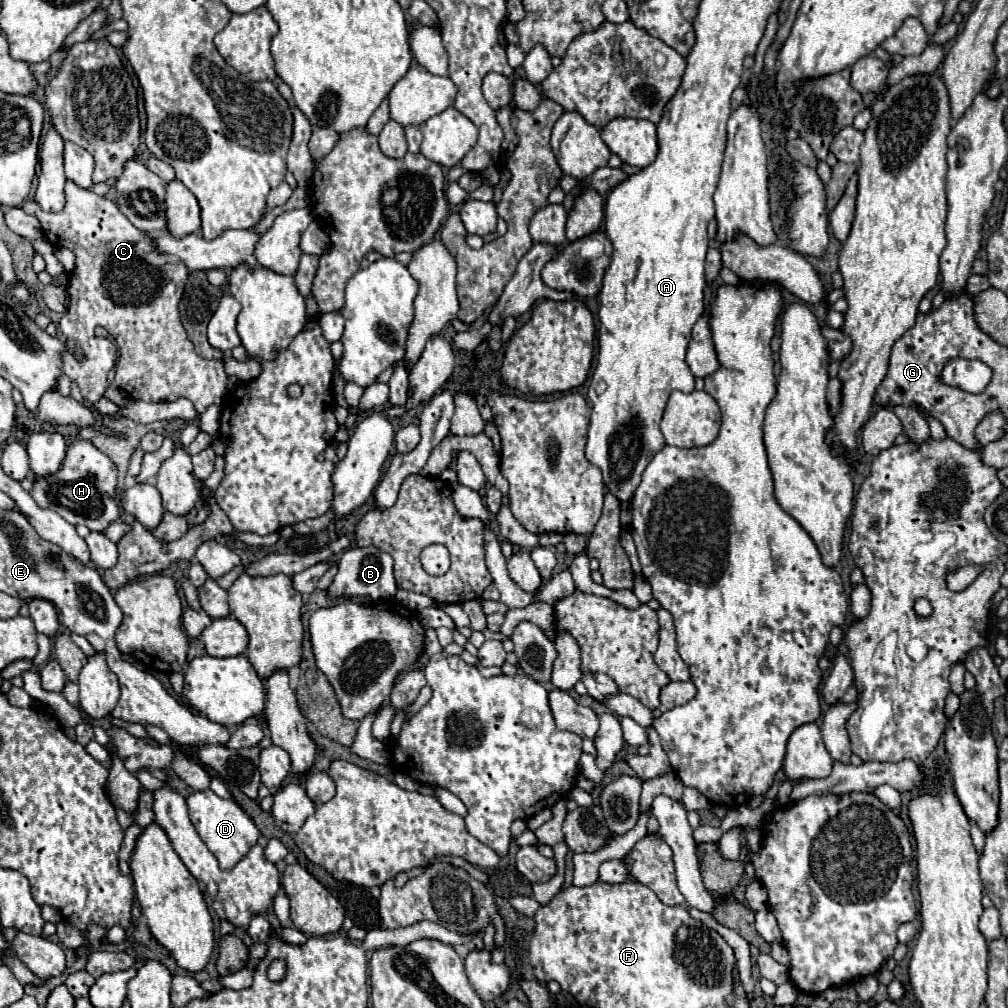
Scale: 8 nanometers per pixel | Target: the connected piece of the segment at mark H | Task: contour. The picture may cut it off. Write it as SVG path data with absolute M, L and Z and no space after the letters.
M74 439L68 447L64 465L58 473L36 479L30 493L40 507L52 509L62 515L70 525L86 525L90 531L104 531L112 521L120 517L116 503L116 467L100 453L90 441Z

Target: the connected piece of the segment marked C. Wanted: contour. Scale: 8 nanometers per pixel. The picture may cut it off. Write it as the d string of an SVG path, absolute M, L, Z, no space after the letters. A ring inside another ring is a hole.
M66 181L66 207L60 213L46 213L38 207L38 203L32 203L30 199L22 205L22 209L28 215L34 215L44 231L44 237L61 247L68 247L76 253L76 269L70 273L70 285L68 285L68 297L70 305L66 313L62 315L58 327L66 340L73 338L82 351L84 359L76 359L70 349L62 353L62 369L64 373L74 379L80 385L82 397L90 403L96 403L104 397L104 391L108 387L108 371L116 363L116 377L112 381L114 387L124 391L130 399L142 399L142 401L174 401L178 397L186 397L194 403L198 413L204 413L212 403L222 403L226 395L226 371L222 361L214 359L202 359L192 341L186 335L186 329L180 321L178 303L184 293L184 285L188 279L186 265L174 257L174 255L162 255L154 251L152 239L144 235L140 229L136 229L124 213L118 209L118 205L110 199L104 199L96 195L92 189L80 189L74 181ZM164 307L164 317L160 317ZM156 317L160 317L160 325L156 325ZM102 325L116 341L120 361L114 357L114 341L112 347L106 345L106 337L96 337L92 333L94 327ZM166 375L166 377L164 377Z

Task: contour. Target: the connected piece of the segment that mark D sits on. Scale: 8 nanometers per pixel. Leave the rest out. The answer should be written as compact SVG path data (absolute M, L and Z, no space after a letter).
M210 789L192 793L186 799L186 803L188 803L190 821L194 823L198 835L202 837L202 841L206 843L206 847L210 849L210 853L218 859L220 869L232 869L250 851L250 847L256 845L256 841L260 837L260 831L256 829L254 821L240 809L238 803L220 799Z

